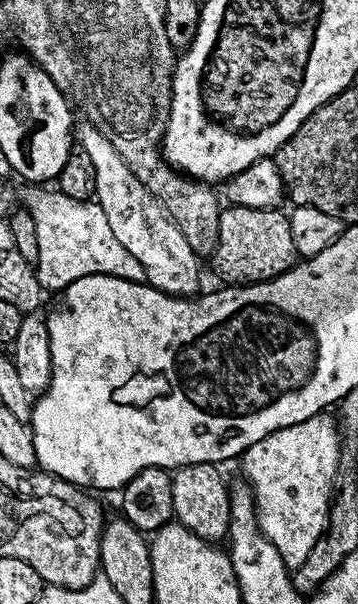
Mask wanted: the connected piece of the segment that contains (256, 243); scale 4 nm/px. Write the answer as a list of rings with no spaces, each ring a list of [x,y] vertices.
[[[227,205],[218,216],[218,243],[214,245],[214,270],[226,284],[271,282],[296,265],[289,217],[281,209]]]

